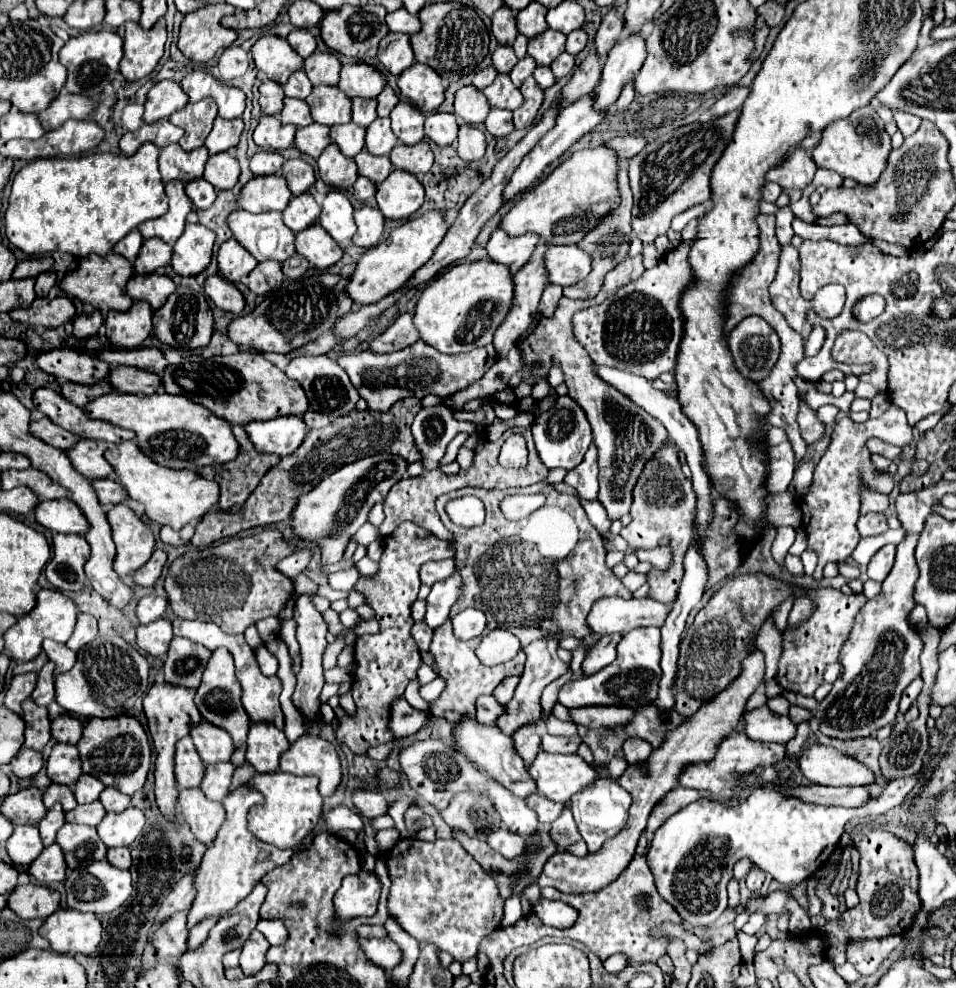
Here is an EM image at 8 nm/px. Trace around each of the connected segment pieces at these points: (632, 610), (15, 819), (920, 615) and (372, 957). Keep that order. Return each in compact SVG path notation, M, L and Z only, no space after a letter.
M650 596L638 598L600 598L588 614L588 626L592 634L628 634L640 626L662 626L670 608Z
M24 788L16 794L10 794L2 802L2 814L12 824L38 824L46 814L42 797L43 791L40 788Z
M916 606L914 610L912 610L912 614L910 614L910 624L914 626L914 628L926 628L928 626L928 618L926 618L926 608L924 606Z
M358 938L358 946L362 946L362 952L366 958L384 968L386 972L392 970L400 962L400 948L390 938Z

